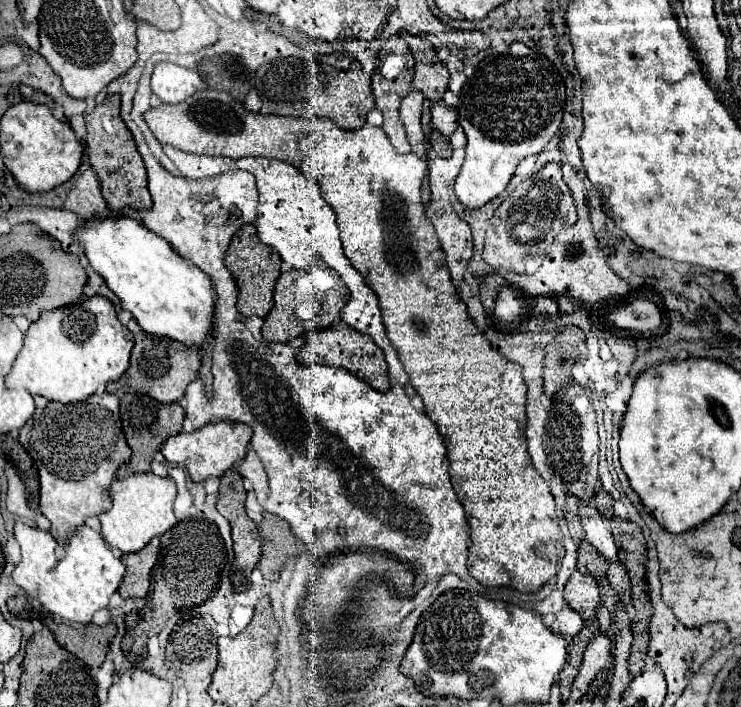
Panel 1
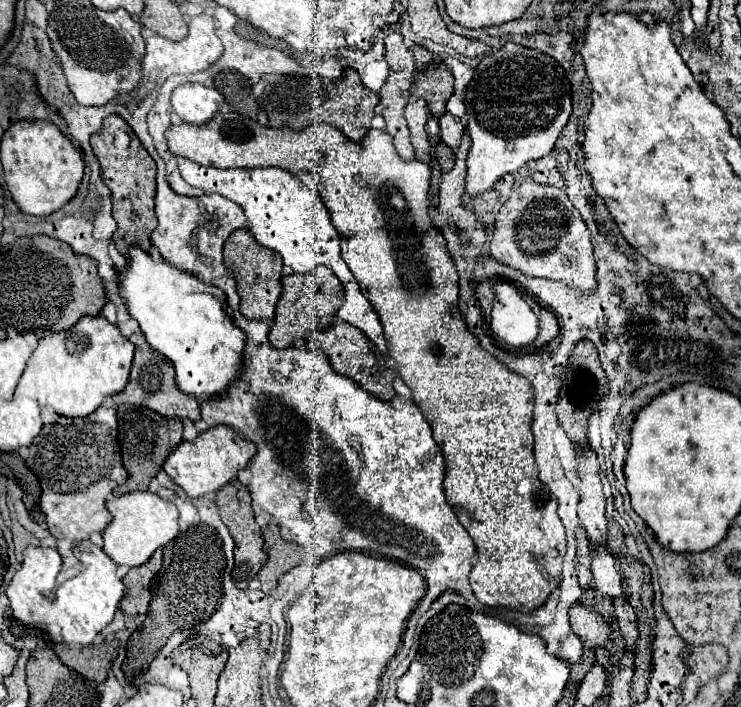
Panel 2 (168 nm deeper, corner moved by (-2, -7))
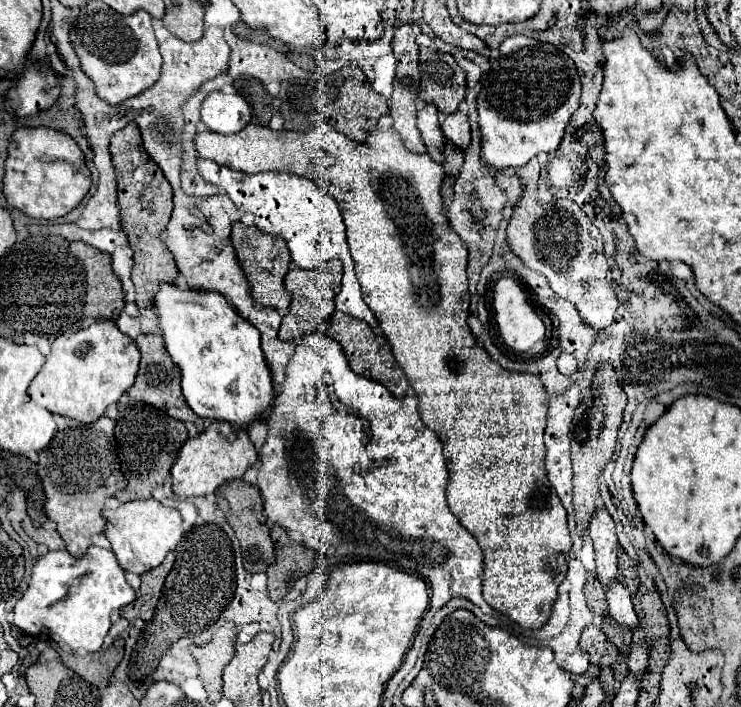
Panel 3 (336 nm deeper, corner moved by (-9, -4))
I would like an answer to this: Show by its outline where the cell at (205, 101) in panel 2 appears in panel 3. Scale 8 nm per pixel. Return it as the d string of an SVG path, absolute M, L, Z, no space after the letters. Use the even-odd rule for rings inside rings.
M213 91L203 101L201 119L215 133L239 133L247 123L253 121L253 107L241 95Z

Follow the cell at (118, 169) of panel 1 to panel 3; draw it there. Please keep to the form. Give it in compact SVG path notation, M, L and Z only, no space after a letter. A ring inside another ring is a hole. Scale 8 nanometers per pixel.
M129 123L125 129L113 133L111 155L119 181L121 225L127 233L135 261L131 273L131 281L135 285L135 303L139 309L149 309L155 303L155 293L159 291L161 283L175 283L179 275L175 259L167 249L167 245L163 243L163 233L173 211L173 191L161 169L143 151L141 133L135 123Z

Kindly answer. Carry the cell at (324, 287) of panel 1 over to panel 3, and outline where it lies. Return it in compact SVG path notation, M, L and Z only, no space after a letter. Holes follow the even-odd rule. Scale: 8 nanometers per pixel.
M329 261L323 263L317 269L291 269L285 275L285 287L291 291L293 299L289 305L289 313L283 317L281 327L279 327L279 339L281 341L299 341L301 337L313 333L313 331L325 331L329 325L329 317L335 311L333 307L333 299L341 289L341 261ZM333 295L333 297L331 297Z

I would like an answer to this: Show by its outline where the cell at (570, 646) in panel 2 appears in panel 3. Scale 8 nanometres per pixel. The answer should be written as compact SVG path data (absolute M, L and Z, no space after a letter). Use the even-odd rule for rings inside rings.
M577 649L575 653L571 653L567 659L565 659L565 663L561 665L567 673L571 673L571 675L583 675L585 671L587 671L587 667L589 667L589 657L587 657L587 653L583 653L581 649Z

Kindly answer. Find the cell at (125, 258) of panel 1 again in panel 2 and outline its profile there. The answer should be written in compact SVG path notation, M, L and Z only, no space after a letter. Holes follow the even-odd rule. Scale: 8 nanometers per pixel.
M132 246L126 266L118 270L118 292L132 318L138 320L146 342L172 360L176 384L196 398L214 396L238 376L244 350L244 334L226 312L222 288L178 270L166 260L154 260L148 252Z

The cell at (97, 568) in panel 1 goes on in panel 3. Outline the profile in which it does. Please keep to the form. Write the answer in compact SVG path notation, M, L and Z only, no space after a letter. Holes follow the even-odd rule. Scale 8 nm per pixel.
M91 545L87 555L81 559L71 557L65 549L61 551L49 551L47 555L39 557L33 565L33 575L29 581L29 589L23 593L23 597L13 607L13 625L19 627L23 633L39 635L41 631L49 631L53 635L59 635L71 651L83 651L83 653L95 653L101 649L103 639L111 627L111 613L115 609L121 609L135 601L135 591L125 581L125 571L119 567L117 557L109 549L101 549Z

